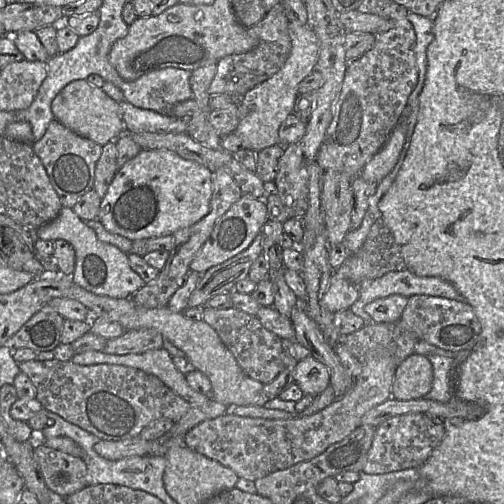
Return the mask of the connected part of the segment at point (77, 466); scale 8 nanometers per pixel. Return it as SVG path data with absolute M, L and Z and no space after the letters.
M38 445L35 461L45 485L54 493L66 498L87 487L87 467L80 457Z

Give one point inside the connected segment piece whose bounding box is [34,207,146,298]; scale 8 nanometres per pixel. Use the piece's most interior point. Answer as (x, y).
(101, 268)

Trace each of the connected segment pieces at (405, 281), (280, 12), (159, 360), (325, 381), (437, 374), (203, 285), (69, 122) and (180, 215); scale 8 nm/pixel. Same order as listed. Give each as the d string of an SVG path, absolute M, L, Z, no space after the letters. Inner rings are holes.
M410 270L392 271L381 277L364 281L358 286L359 298L350 307L354 314L364 319L366 324L374 323L365 312L365 306L376 299L398 294L438 296L457 301L465 300L450 282L439 277L421 277Z
M280 3L269 10L263 19L249 29L258 38L256 47L247 52L225 56L215 63L217 70L209 86L209 93L230 94L239 100L248 91L277 73L283 67L291 48L289 22Z
M164 348L149 350L141 354L114 355L104 351L87 351L74 354L70 360L78 365L112 364L123 365L155 375L191 407L202 406L210 398L193 390L185 375L174 365L172 355Z
M309 356L295 366L293 380L304 395L316 397L330 384L330 372L326 365Z
M427 355L433 367L431 390L423 398L448 402L453 394L453 380L457 361L454 357Z
M261 232L247 249L201 275L187 307L204 307L211 298L224 292L233 291L238 282L248 278L252 264L262 253L263 237Z
M86 80L72 81L66 85L53 99L51 110L55 120L75 134L90 139L101 146L115 141L124 132L119 102Z
M166 149L141 150L115 174L101 199L98 220L111 233L131 241L174 234L210 211L213 172Z

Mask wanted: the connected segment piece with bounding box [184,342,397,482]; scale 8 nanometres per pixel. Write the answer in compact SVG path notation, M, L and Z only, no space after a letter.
M342 342L333 349L344 368L347 389L343 395L337 397L328 407L310 416L288 420L241 417L226 413L217 418L205 420L195 426L184 436L184 444L189 449L231 468L239 478L253 482L273 472L285 470L297 463L311 460L320 455L330 445L343 440L361 426L362 417L367 411L392 396L391 389L397 367L393 355L387 349L378 349L367 353L362 358L361 363Z

